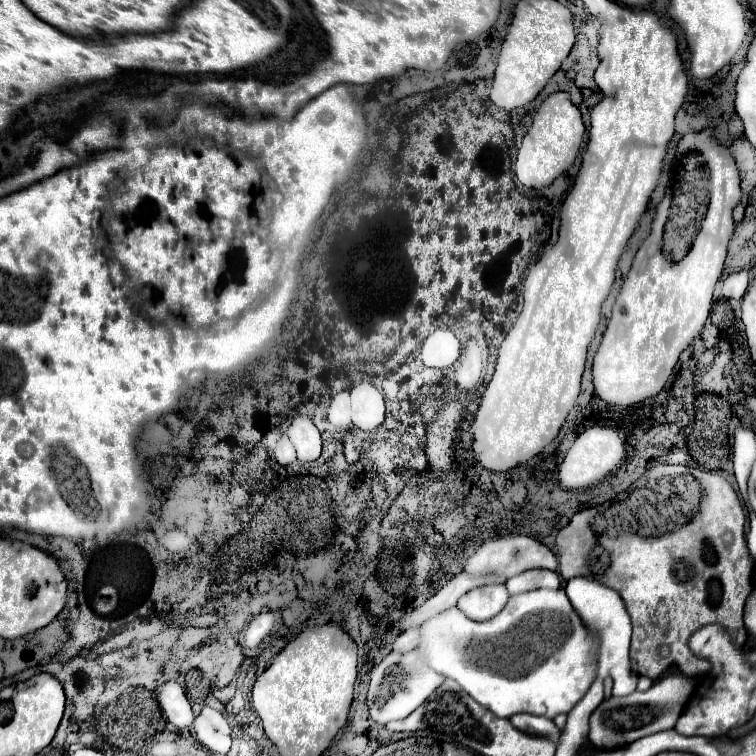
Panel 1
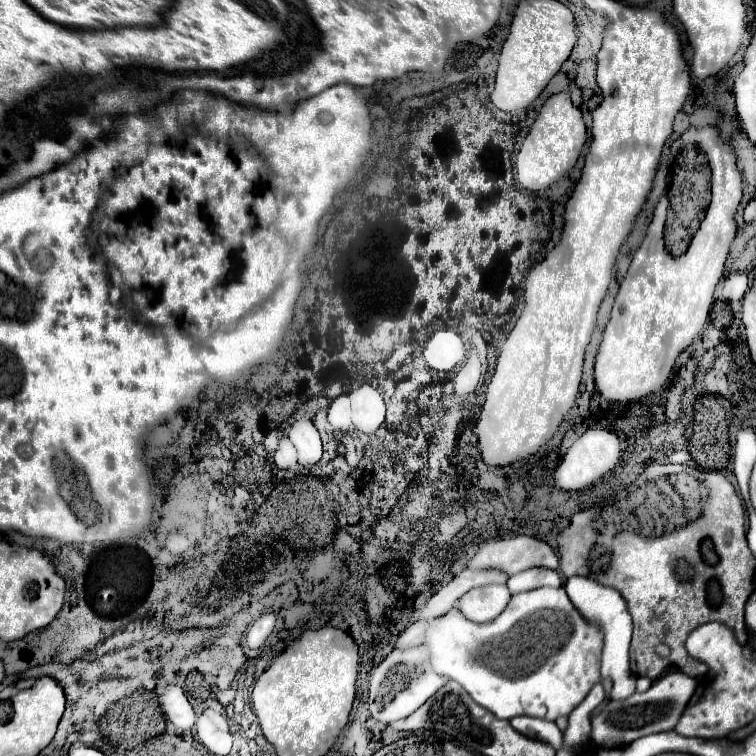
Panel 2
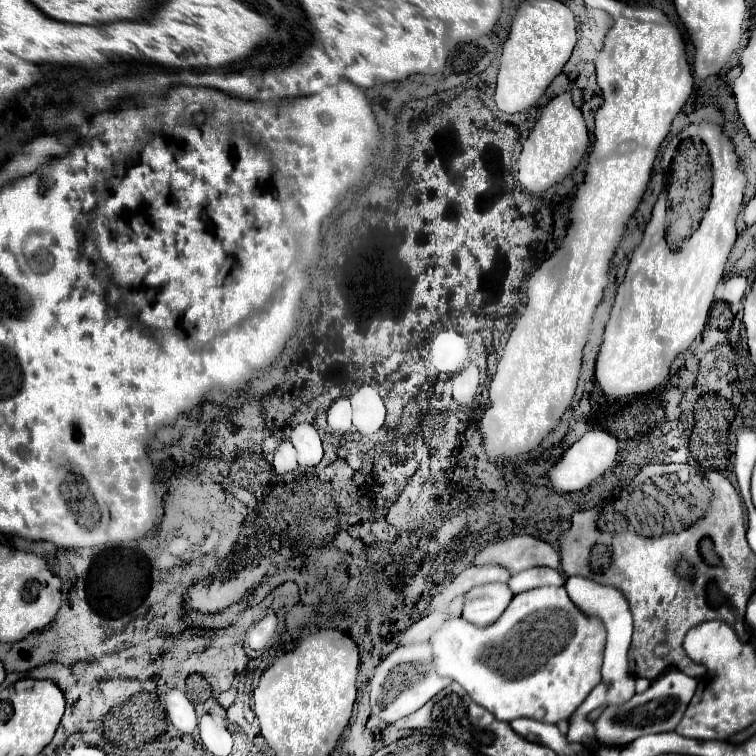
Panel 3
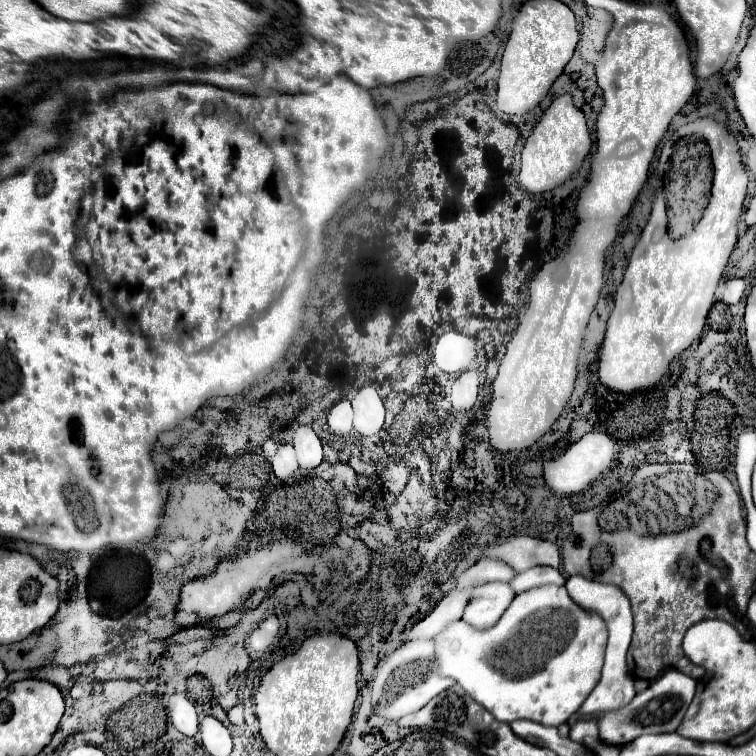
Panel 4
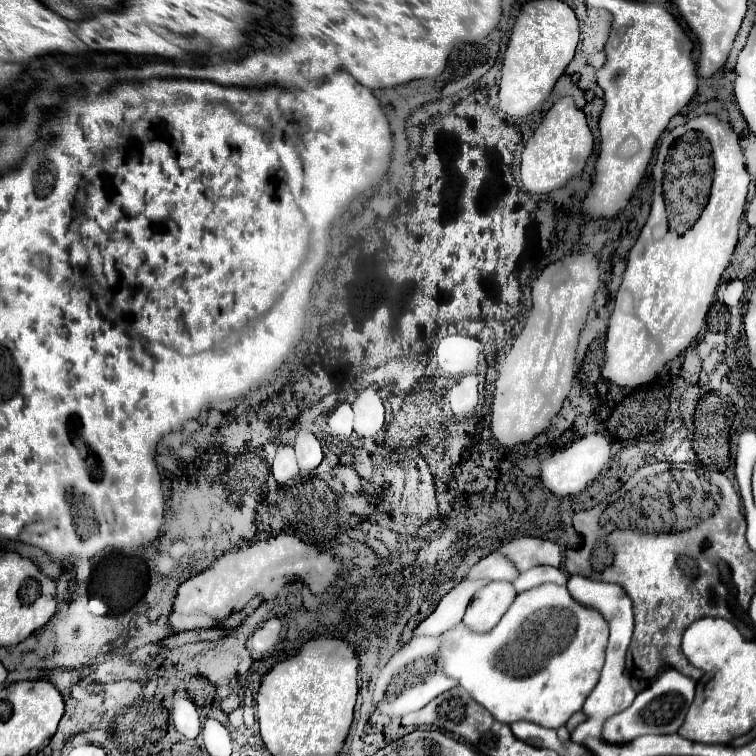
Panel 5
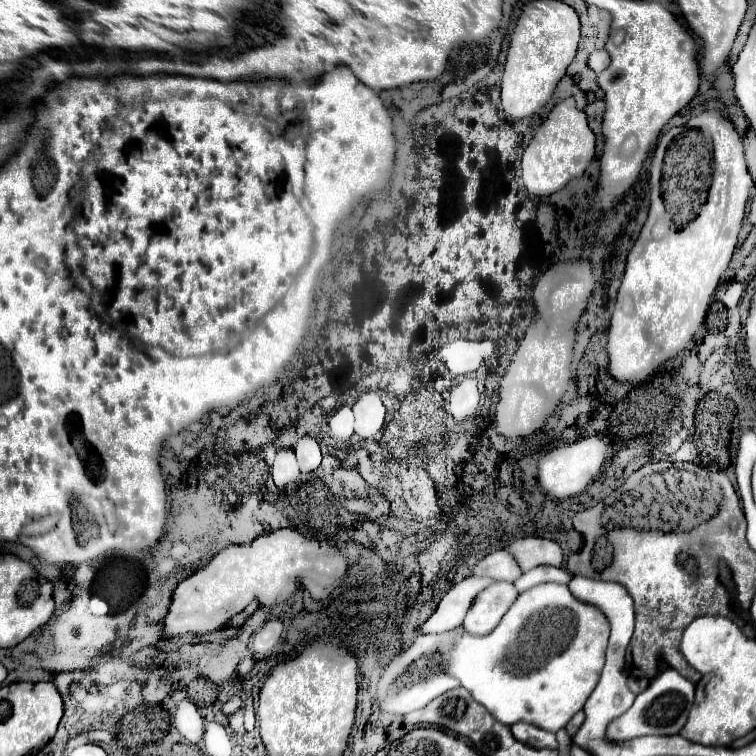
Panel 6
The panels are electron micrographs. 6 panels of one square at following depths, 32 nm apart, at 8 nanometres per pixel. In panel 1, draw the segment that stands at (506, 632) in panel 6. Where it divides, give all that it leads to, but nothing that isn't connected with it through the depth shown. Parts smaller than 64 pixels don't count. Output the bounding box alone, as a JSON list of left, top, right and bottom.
[416,588,598,720]

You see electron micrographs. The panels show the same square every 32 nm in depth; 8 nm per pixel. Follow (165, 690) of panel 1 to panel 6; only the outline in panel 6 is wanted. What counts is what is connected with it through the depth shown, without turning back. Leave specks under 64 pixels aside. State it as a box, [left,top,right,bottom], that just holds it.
[174,700,204,742]

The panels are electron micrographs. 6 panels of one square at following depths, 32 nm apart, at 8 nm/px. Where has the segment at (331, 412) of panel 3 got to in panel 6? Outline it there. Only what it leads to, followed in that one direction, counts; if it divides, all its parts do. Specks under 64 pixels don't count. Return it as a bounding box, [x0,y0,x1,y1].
[328,405,353,442]

